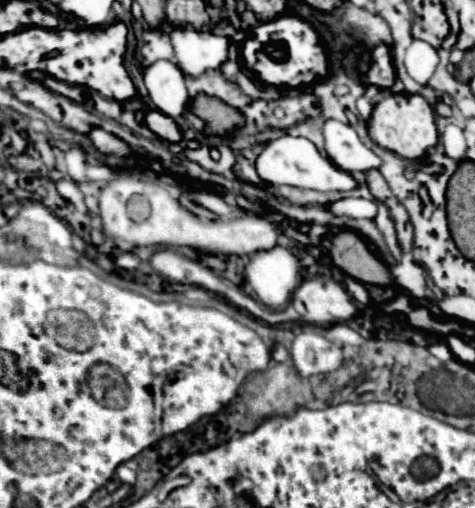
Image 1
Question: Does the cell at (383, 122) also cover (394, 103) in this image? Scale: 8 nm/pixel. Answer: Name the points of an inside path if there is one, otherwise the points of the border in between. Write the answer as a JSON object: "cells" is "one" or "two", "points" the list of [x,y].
{"cells":"one","points":[[392,114]]}

